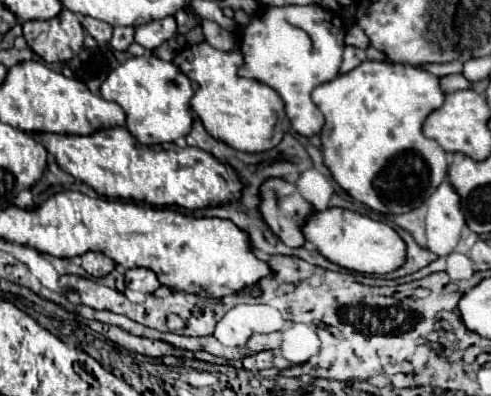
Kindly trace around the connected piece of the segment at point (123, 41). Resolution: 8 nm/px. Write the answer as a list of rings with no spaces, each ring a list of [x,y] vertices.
[[[114,27],[114,35],[110,45],[118,51],[126,51],[128,45],[134,41],[134,27]]]

